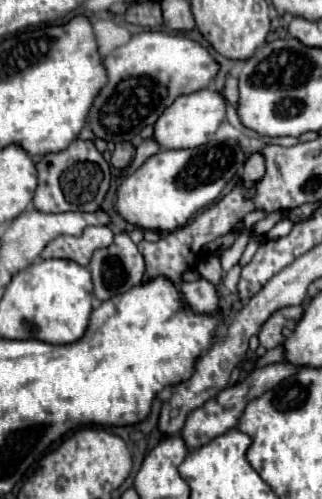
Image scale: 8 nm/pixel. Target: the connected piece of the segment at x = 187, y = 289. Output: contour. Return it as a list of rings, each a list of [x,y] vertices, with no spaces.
[[[205,278],[181,284],[181,292],[187,304],[197,312],[211,312],[213,308],[217,308],[217,302],[219,302],[217,288]]]

